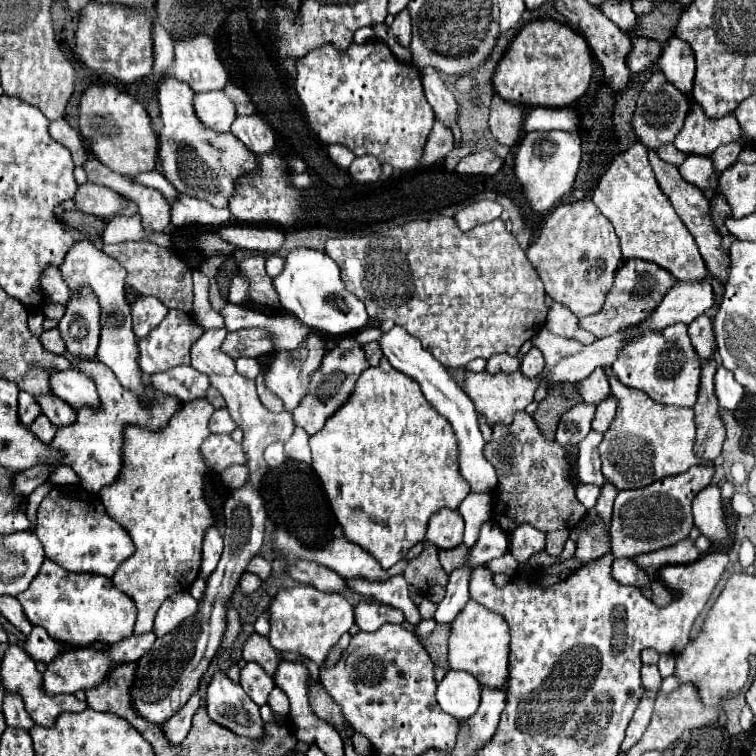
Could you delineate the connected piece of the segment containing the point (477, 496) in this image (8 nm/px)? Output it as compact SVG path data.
M470 493L458 507L458 511L464 517L466 523L466 533L464 533L464 543L472 547L478 539L480 525L490 519L490 507L492 507L492 497L490 493Z

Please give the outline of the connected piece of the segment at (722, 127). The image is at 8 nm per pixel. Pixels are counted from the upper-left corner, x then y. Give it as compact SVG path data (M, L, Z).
M692 99L692 109L686 115L684 127L674 139L676 149L680 149L686 155L706 155L710 157L720 145L730 141L742 141L742 145L752 145L752 141L742 133L742 127L738 125L734 113L728 113L726 117L710 119L702 113L702 107Z

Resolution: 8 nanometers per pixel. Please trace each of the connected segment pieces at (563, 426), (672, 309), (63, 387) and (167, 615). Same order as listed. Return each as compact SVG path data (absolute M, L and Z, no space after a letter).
M578 403L570 411L566 411L558 423L556 441L560 445L578 445L590 433L594 411L596 407L586 403Z
M710 277L702 281L676 281L656 307L654 315L644 323L646 329L664 329L674 323L690 323L698 315L712 311L714 305L716 295Z
M76 369L50 371L50 389L74 409L82 405L98 405L98 393L92 379Z
M180 591L180 593L170 595L162 603L162 607L158 609L158 615L156 615L156 621L154 621L156 635L162 637L170 629L174 629L180 621L192 617L196 611L198 611L198 603L188 591Z

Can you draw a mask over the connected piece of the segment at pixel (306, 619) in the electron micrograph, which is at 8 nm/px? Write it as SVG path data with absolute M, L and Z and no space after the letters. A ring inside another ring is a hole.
M300 585L280 589L270 607L270 643L278 651L294 651L320 665L338 639L354 625L354 609L340 593L322 593L320 589Z

